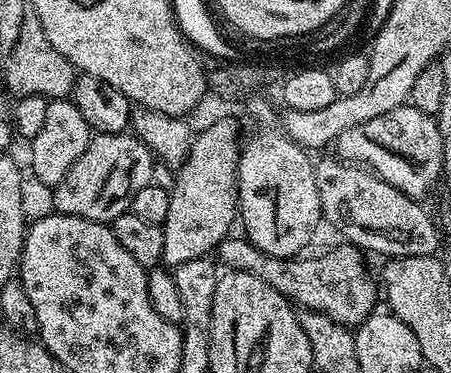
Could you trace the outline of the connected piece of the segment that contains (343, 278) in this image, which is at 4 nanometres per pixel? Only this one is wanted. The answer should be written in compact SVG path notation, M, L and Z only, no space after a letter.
M231 235L219 243L216 250L216 261L223 270L236 273L256 275L256 279L264 279L268 287L280 291L286 300L298 307L315 309L328 319L347 327L357 327L375 312L377 301L380 301L380 285L370 274L366 266L363 250L356 245L341 243L335 249L322 253L319 257L306 258L306 255L297 257L273 257L245 236Z

